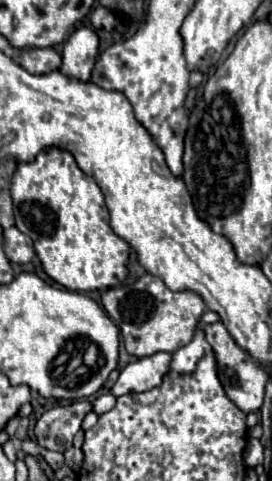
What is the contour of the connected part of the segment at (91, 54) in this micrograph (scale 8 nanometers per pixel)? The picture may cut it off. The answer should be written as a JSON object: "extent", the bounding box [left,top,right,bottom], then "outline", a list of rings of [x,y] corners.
{"extent":[60,28,98,82],"outline":[[[78,28],[64,44],[60,72],[66,74],[68,78],[90,82],[96,56],[98,56],[98,36],[90,28]]]}

